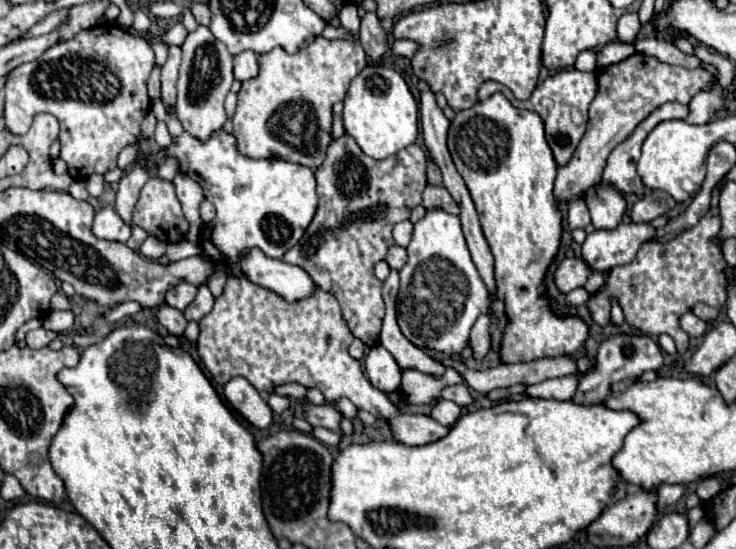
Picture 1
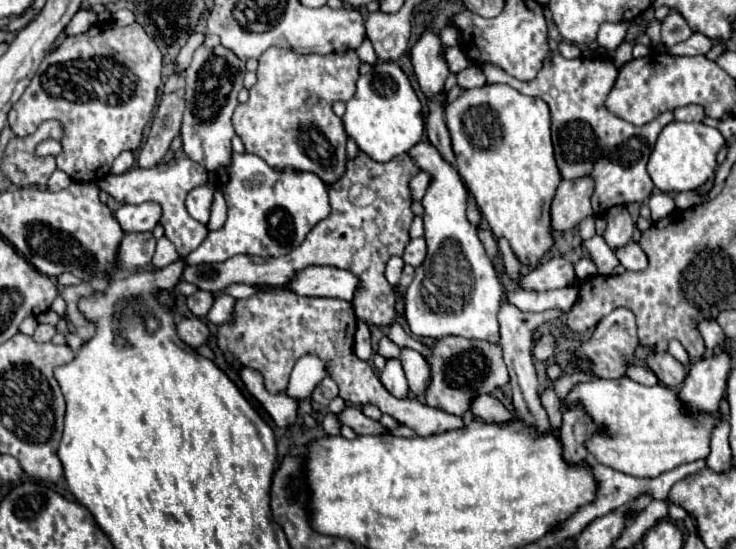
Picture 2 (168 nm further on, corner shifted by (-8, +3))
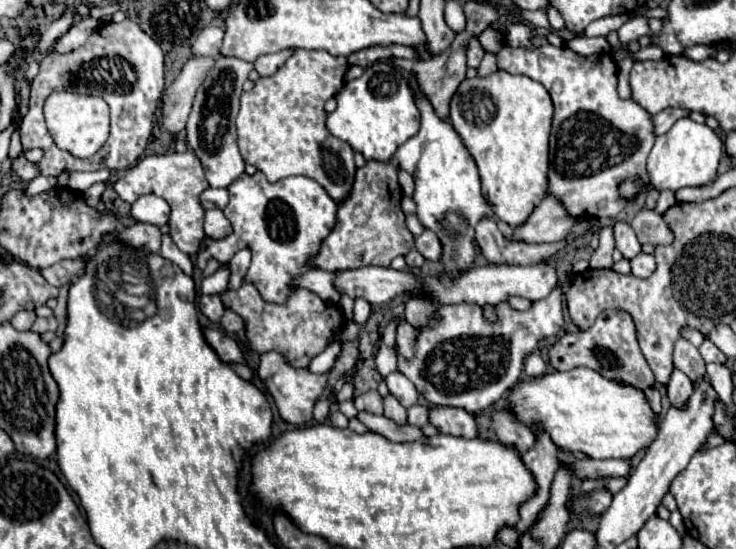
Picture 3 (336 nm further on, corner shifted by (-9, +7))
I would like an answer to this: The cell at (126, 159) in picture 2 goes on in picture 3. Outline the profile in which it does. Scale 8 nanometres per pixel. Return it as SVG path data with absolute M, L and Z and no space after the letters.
M109 169L93 171L93 173L81 173L81 171L71 171L71 173L61 173L59 175L59 187L71 189L75 193L83 193L97 181L107 181L111 177Z

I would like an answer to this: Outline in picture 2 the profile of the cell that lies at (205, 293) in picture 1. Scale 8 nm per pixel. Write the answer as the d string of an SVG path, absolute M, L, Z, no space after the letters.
M236 283L236 285L230 285L224 293L230 293L234 299L246 299L254 293L258 293L260 287L254 287L254 285L244 285L244 283Z

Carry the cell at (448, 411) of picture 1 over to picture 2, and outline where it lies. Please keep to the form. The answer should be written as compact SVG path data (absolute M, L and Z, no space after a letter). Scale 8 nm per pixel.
M444 337L444 339L438 339L430 347L430 355L426 357L426 361L430 365L430 383L428 383L426 393L424 393L426 405L442 409L442 411L452 413L452 415L464 415L470 409L470 401L474 401L474 397L478 397L484 391L484 385L480 379L486 379L486 395L508 383L508 369L506 369L506 363L502 359L502 347L496 343L470 341L466 337Z

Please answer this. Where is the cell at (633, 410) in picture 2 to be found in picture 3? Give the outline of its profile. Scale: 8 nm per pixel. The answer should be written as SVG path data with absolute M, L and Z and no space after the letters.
M587 367L565 373L549 371L539 379L523 381L513 389L511 403L519 421L527 427L537 425L537 431L549 431L557 447L581 451L591 459L633 459L659 433L659 415L651 409L641 389L607 379Z

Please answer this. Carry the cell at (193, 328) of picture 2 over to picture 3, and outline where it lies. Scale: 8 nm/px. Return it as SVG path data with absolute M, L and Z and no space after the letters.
M205 327L203 333L205 333L205 341L207 341L209 347L219 355L221 361L225 361L225 363L231 363L231 361L245 363L243 353L241 353L241 349L237 347L237 343L235 343L231 337L227 337L223 331L213 329L213 327Z

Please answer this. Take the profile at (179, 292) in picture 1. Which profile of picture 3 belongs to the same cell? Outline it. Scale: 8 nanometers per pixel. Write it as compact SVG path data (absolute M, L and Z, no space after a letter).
M201 295L201 299L199 299L199 309L201 309L201 313L203 313L209 321L217 323L217 321L221 319L225 307L223 307L223 301L221 301L219 295Z

